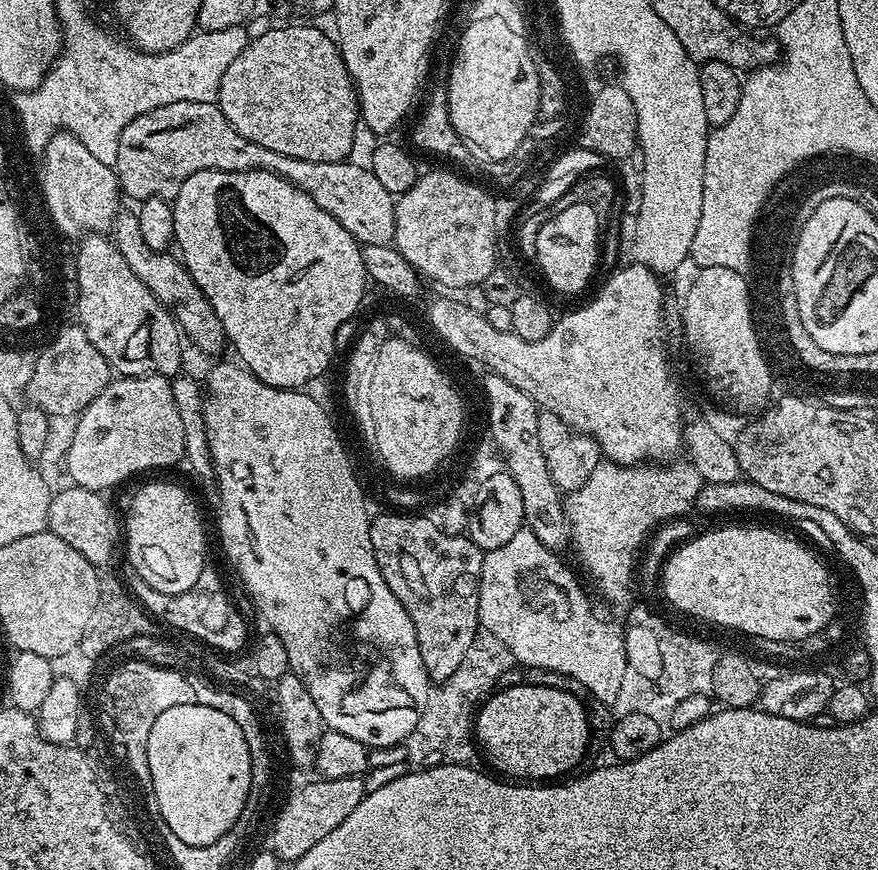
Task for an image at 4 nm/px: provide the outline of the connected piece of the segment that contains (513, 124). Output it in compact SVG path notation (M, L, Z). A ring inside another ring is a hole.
M504 17L481 18L469 23L458 36L458 43L455 45L455 57L450 64L452 73L448 76L446 87L448 90L448 109L450 110L450 122L454 130L460 135L460 139L467 142L477 153L485 152L489 161L502 161L509 159L522 145L523 140L529 136L532 125L537 122L539 114L539 72L535 66L535 58L531 56L529 42L524 41L525 33L516 28Z

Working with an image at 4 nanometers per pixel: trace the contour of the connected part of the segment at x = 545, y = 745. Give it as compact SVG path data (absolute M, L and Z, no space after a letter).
M525 682L522 686L516 686L516 692L504 692L504 696L496 696L496 700L484 708L484 716L480 716L480 740L484 740L484 748L488 748L488 753L499 762L500 768L544 774L560 772L560 768L576 764L580 748L590 748L588 716L578 697L560 688Z

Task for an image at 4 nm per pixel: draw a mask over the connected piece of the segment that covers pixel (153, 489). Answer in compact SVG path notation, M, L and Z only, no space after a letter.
M144 484L136 492L136 497L132 500L132 505L128 508L128 524L126 520L126 540L128 536L128 560L131 571L137 572L146 582L150 582L150 586L154 586L154 590L162 590L162 594L182 594L186 590L190 590L190 586L194 586L194 582L198 582L198 574L202 574L202 570L206 566L204 560L204 524L200 521L200 512L196 509L196 504L192 501L192 496L184 488L179 488L176 484Z

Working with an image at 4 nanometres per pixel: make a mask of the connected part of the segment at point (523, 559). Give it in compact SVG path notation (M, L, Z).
M527 526L520 528L506 546L498 546L498 550L490 550L484 553L482 562L482 574L480 575L480 628L489 636L497 636L502 642L511 645L512 653L517 665L529 664L532 668L545 668L548 672L561 672L564 676L569 676L572 680L577 680L582 687L588 688L588 692L596 700L608 706L615 705L618 698L618 690L622 686L622 674L626 674L626 650L624 649L624 638L621 629L616 629L614 625L607 624L604 620L599 620L592 613L592 608L588 605L588 600L584 597L584 592L580 589L580 584L576 581L576 576L559 560L557 553L551 548L542 546L535 534Z

